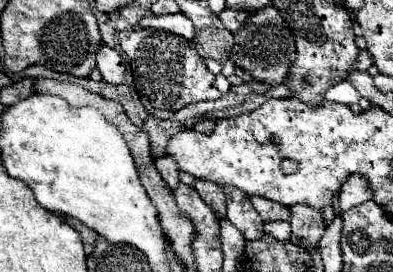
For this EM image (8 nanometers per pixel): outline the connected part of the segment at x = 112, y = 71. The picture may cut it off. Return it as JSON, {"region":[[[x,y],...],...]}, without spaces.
{"region":[[[101,45],[99,53],[97,53],[97,69],[103,75],[103,81],[107,81],[111,85],[119,85],[123,81],[123,73],[125,73],[125,61],[115,49]]]}

